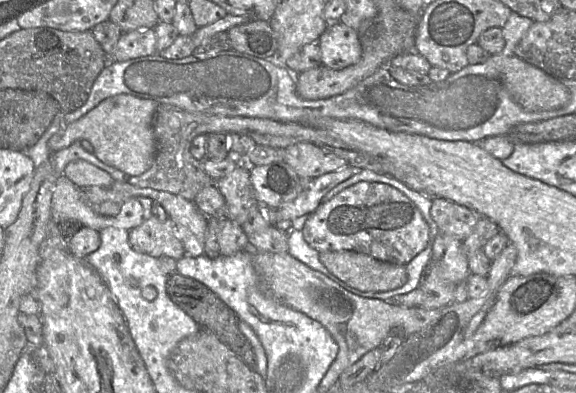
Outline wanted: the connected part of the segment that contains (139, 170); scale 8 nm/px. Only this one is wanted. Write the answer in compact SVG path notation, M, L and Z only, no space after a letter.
M120 94L103 100L85 116L64 125L48 142L51 152L64 149L76 141L88 140L93 146L93 154L104 164L114 167L128 176L139 176L153 164L156 154L156 140L153 122L159 103L154 100L142 99L128 94Z

